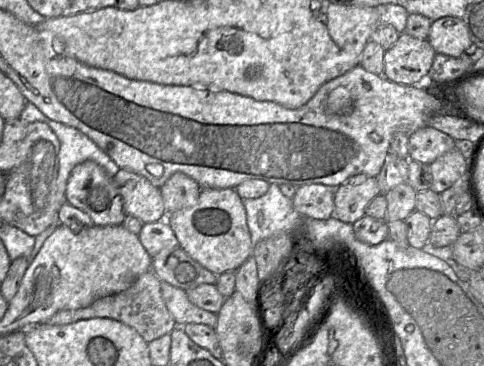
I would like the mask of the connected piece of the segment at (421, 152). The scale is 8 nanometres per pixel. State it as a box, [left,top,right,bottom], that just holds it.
[409,126,456,164]

